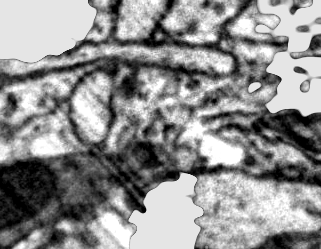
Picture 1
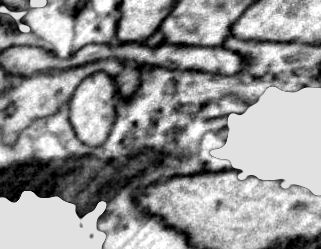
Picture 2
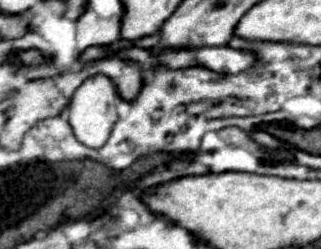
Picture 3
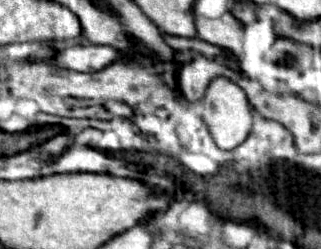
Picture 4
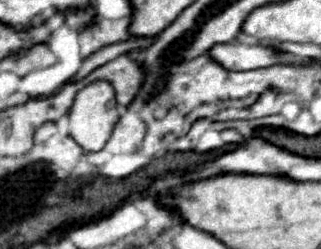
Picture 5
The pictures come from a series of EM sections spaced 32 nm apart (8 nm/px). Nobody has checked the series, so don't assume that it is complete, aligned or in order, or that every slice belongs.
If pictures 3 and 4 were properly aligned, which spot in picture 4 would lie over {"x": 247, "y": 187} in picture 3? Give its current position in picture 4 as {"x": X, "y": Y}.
{"x": 73, "y": 187}

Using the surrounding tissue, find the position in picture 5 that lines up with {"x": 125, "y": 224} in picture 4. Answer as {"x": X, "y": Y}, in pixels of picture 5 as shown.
{"x": 195, "y": 224}

